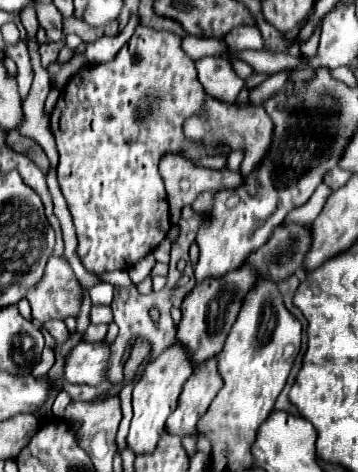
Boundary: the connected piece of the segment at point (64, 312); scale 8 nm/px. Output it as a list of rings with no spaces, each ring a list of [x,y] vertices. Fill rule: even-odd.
[[[52,256],[50,262],[46,264],[42,282],[38,282],[38,286],[34,286],[34,290],[30,290],[26,298],[32,306],[32,318],[36,318],[42,324],[48,320],[66,320],[68,316],[78,316],[80,306],[82,306],[82,286],[78,278],[74,276],[74,270],[68,258]]]

